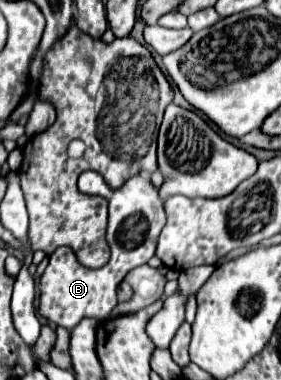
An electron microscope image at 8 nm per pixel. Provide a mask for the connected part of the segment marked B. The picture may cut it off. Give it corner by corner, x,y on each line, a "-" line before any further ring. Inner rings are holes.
140,175
128,179
120,189
112,189
110,201
110,219
106,239
112,249
110,261
100,269
86,269
78,263
74,251
70,247
60,247
50,255
50,263
40,277
40,297
38,297
38,313
54,325
72,329
82,319
106,319
112,309
118,305
116,291
126,273
138,265
148,263
154,257
158,235
166,223
166,213
158,191
152,187
150,179
-
140,215
146,221
146,235
140,235

